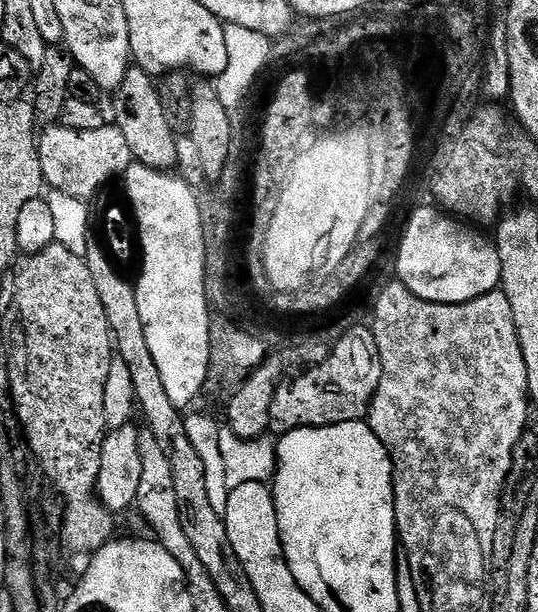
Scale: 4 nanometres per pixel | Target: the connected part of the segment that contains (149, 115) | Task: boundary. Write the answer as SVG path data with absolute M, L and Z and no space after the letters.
M138 67L128 69L112 97L115 97L111 101L111 113L115 116L113 124L121 131L121 135L125 135L125 143L129 143L132 158L145 167L174 170L178 163L177 133L169 129L168 121L164 118L159 90L152 74Z

